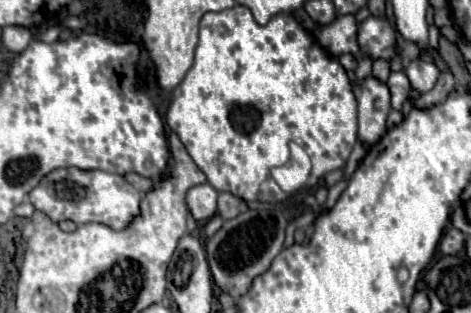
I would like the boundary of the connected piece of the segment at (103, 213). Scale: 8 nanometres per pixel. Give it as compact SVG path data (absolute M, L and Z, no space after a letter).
M62 168L52 170L42 178L42 182L30 192L30 202L36 210L48 214L54 222L72 220L76 224L86 222L102 222L110 228L124 228L138 214L140 192L124 180L120 174L110 174L104 170L78 170L78 168Z

